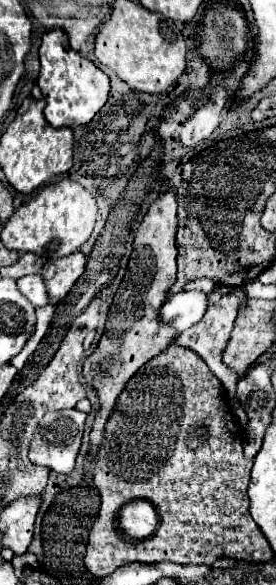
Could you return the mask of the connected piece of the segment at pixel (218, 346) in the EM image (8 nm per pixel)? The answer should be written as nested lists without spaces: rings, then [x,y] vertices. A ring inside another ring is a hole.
[[[229,293],[229,295],[225,295],[217,305],[209,307],[207,313],[203,315],[203,319],[201,319],[197,325],[193,325],[193,327],[191,327],[189,331],[185,331],[185,333],[179,333],[179,335],[173,339],[173,345],[177,345],[177,347],[187,347],[187,349],[195,351],[195,353],[207,363],[207,367],[217,375],[217,379],[221,379],[225,391],[229,391],[231,397],[235,397],[235,385],[237,385],[240,378],[239,375],[235,375],[233,371],[227,371],[227,369],[225,369],[225,365],[221,363],[221,355],[223,355],[223,351],[225,351],[225,343],[229,343],[229,335],[231,335],[231,331],[233,331],[235,317],[237,317],[237,297],[235,297],[233,293]]]

